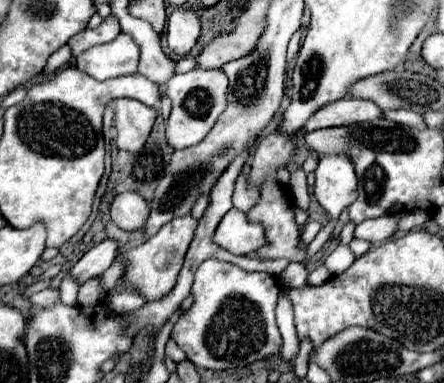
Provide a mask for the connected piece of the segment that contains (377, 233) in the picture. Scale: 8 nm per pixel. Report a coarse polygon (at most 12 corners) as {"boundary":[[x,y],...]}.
{"boundary":[[399,215],[367,219],[355,237],[385,241],[397,231]]}

